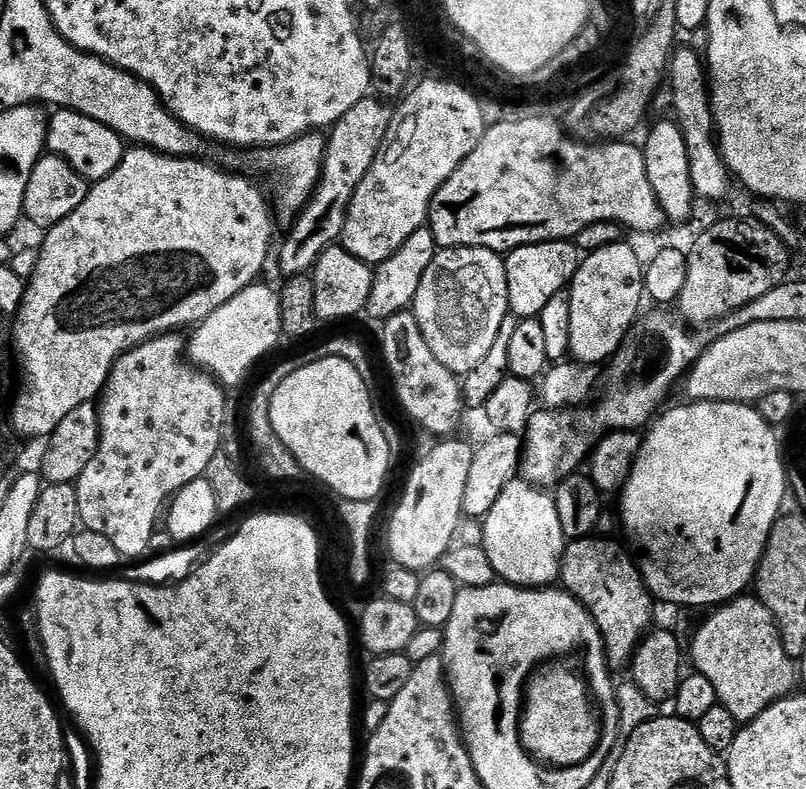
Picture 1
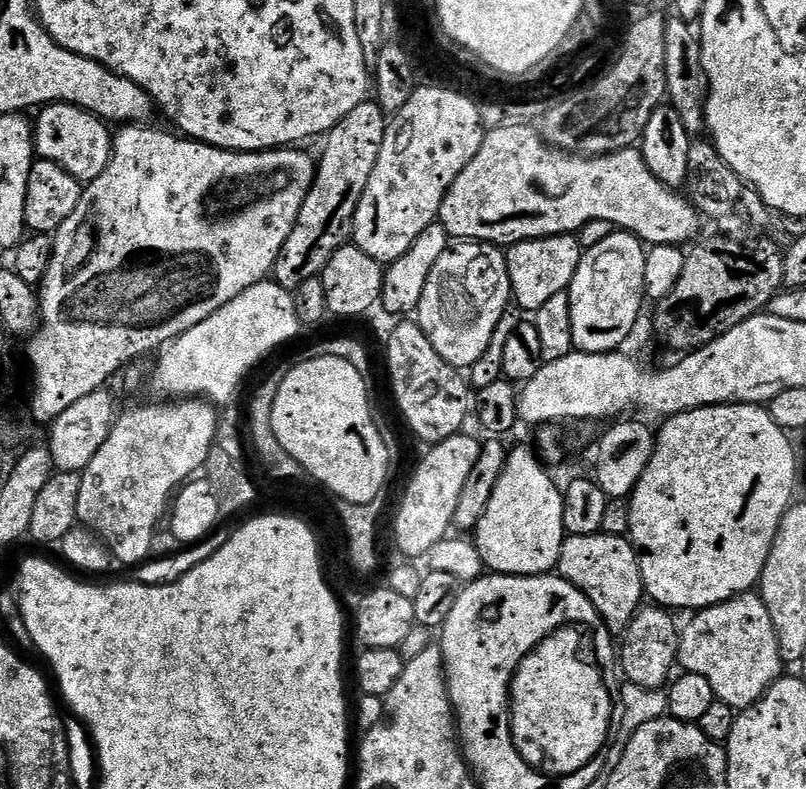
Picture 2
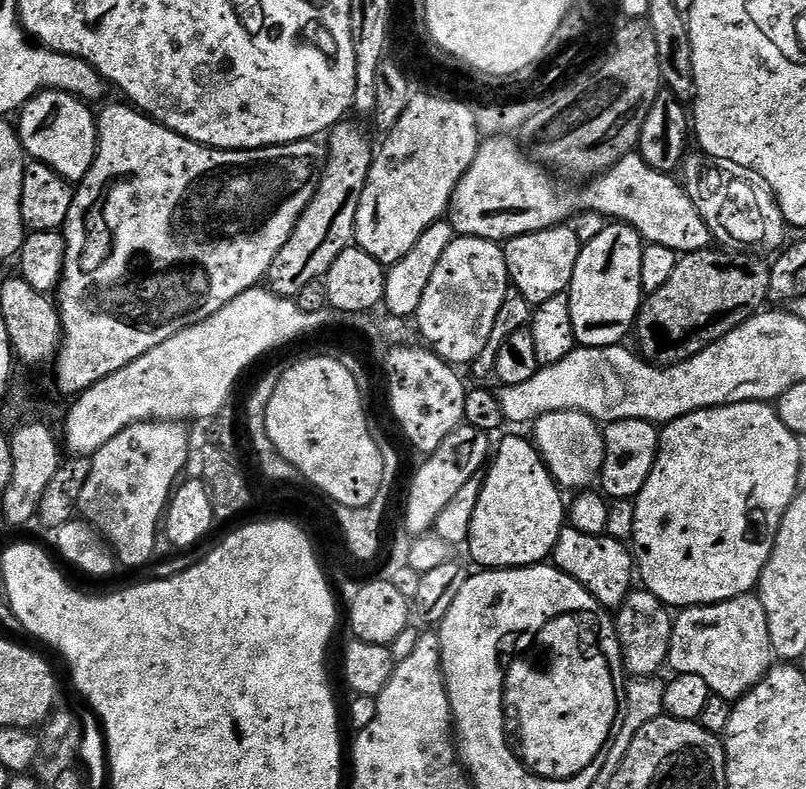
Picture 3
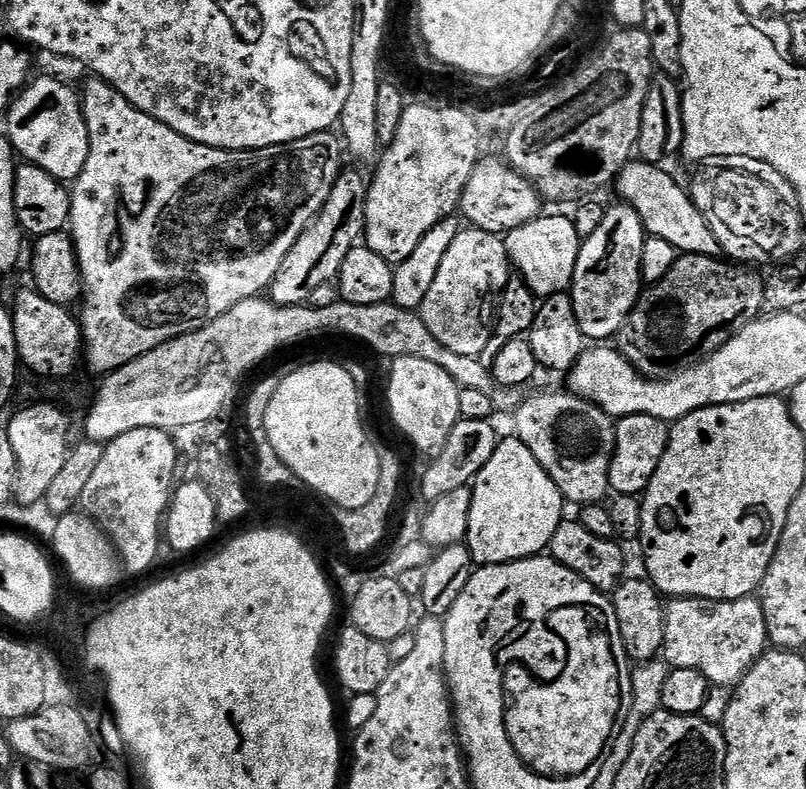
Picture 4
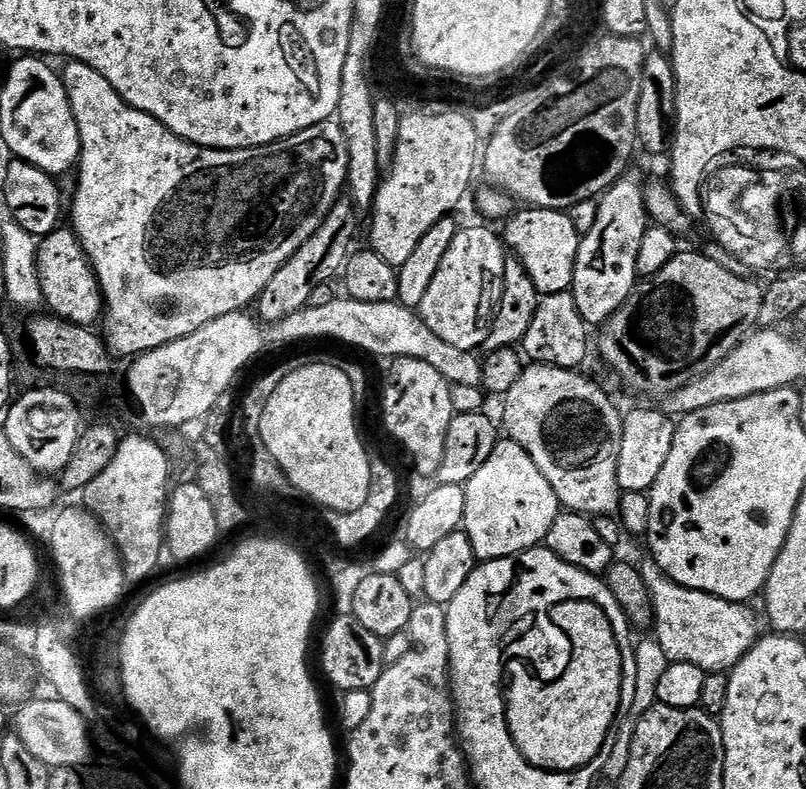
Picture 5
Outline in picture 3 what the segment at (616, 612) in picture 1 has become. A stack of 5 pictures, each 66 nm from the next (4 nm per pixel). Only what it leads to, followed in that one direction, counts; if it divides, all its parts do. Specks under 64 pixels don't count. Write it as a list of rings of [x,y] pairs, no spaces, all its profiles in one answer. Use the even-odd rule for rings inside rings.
[[[565,526],[558,534],[556,549],[553,550],[551,559],[557,568],[560,568],[574,582],[586,586],[590,594],[600,603],[605,610],[616,610],[623,603],[634,588],[634,556],[629,545],[623,540],[616,540],[613,536],[587,536],[582,530],[574,530]]]

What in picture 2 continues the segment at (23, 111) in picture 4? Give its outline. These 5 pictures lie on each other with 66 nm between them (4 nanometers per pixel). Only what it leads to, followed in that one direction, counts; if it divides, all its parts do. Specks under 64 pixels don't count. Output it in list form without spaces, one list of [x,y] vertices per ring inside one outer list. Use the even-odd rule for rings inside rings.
[[[45,104],[38,115],[34,120],[34,152],[39,159],[62,166],[85,186],[106,170],[112,157],[113,133],[108,132],[105,121],[73,104]]]

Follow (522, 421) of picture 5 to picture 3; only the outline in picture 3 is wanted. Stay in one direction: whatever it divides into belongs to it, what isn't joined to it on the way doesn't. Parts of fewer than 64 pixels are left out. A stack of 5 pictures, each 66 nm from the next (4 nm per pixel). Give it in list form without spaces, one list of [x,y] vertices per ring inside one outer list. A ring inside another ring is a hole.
[[[554,411],[540,416],[533,423],[532,430],[536,449],[553,479],[563,489],[584,490],[597,481],[605,458],[603,431],[597,421],[578,411]]]

